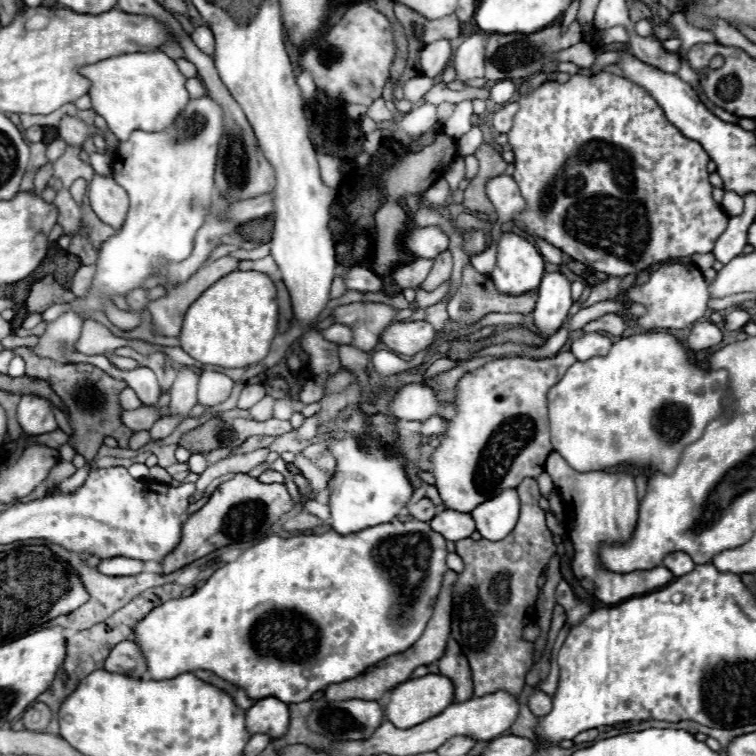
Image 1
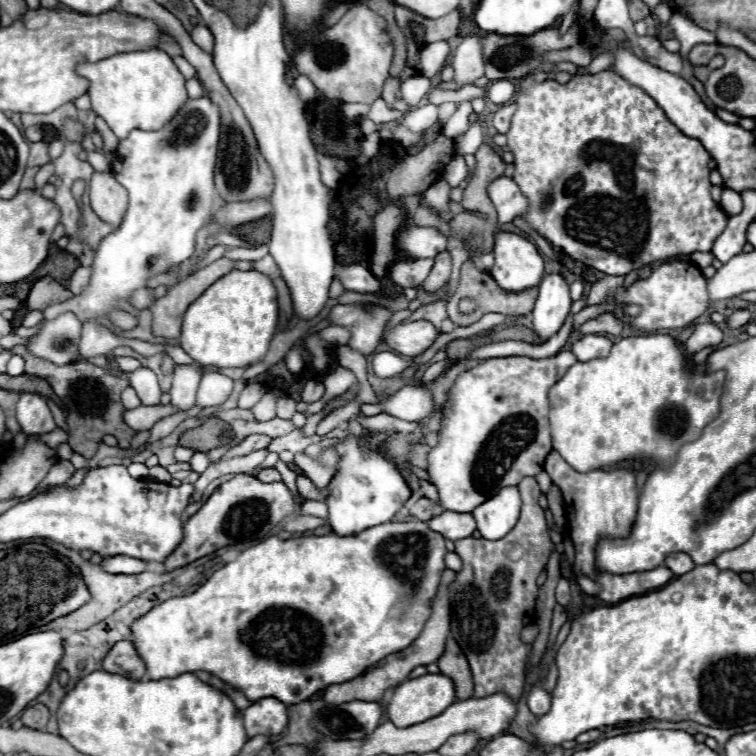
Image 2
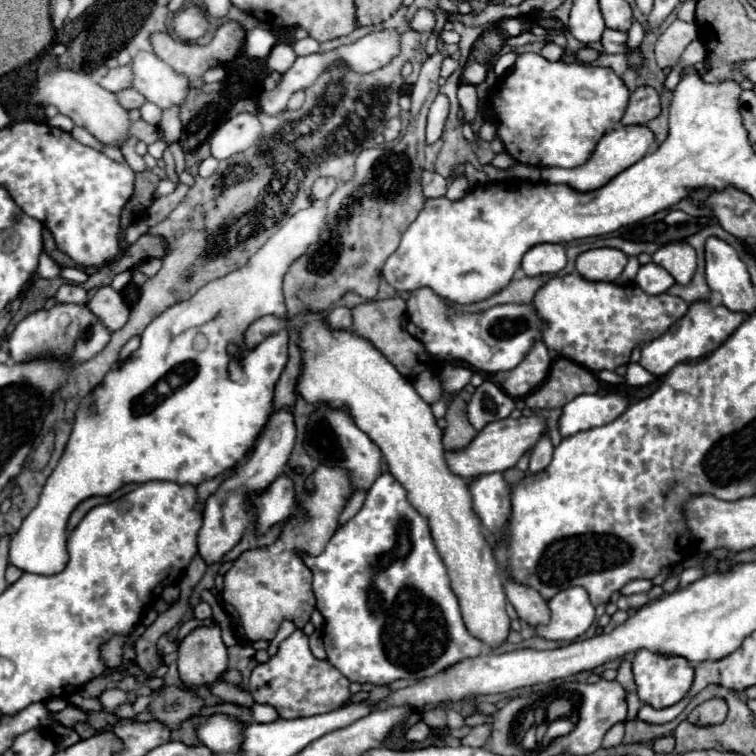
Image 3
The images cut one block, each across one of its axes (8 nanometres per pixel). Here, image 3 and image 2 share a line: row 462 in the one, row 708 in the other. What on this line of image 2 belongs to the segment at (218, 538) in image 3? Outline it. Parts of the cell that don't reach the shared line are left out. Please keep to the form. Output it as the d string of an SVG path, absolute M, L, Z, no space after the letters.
M262 698L248 708L240 710L240 718L244 722L244 730L248 738L280 734L288 726L286 704L276 698Z

